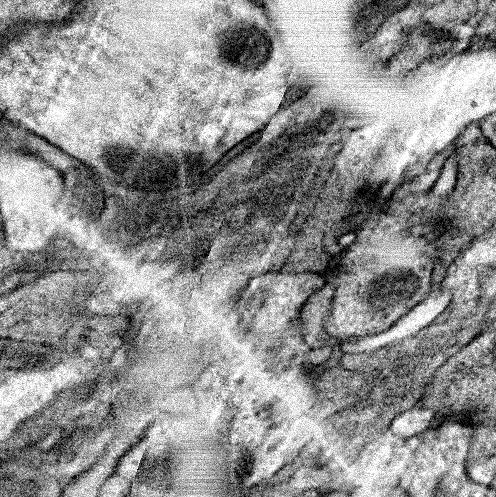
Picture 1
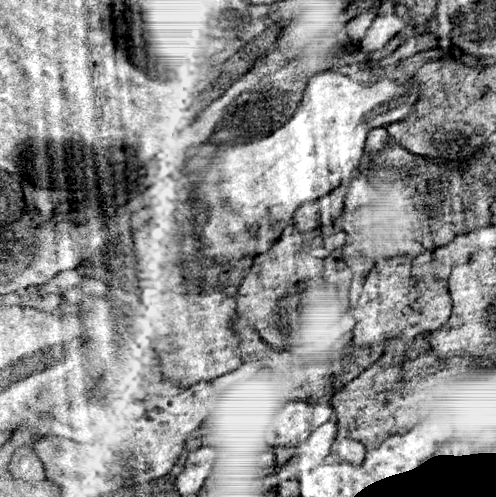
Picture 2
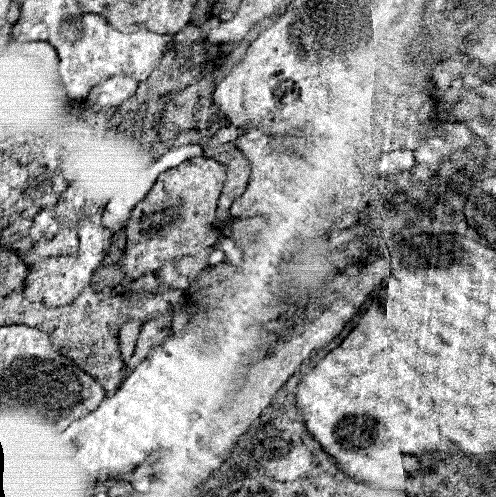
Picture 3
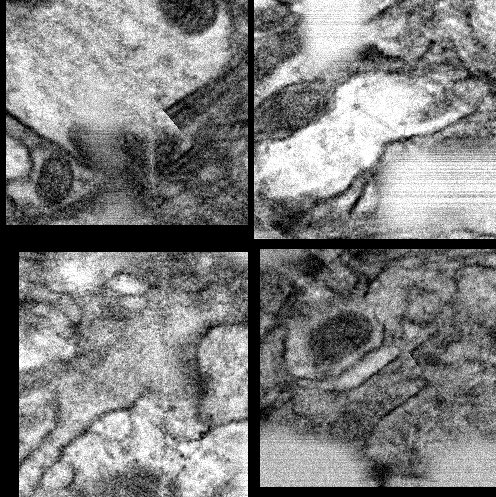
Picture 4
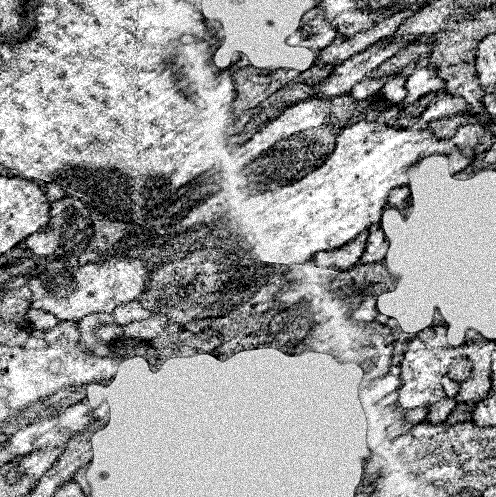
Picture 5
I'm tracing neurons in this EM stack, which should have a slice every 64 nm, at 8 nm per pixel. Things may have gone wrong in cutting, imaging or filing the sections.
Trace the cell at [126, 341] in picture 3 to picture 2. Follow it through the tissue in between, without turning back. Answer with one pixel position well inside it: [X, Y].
[358, 195]

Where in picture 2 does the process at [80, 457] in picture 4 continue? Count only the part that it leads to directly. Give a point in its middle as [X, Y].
[133, 439]

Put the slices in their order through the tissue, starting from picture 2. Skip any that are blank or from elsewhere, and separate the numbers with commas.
2, 5, 4, 1, 3

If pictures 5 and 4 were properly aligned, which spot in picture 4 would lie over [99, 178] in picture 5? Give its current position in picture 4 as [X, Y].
[114, 134]

